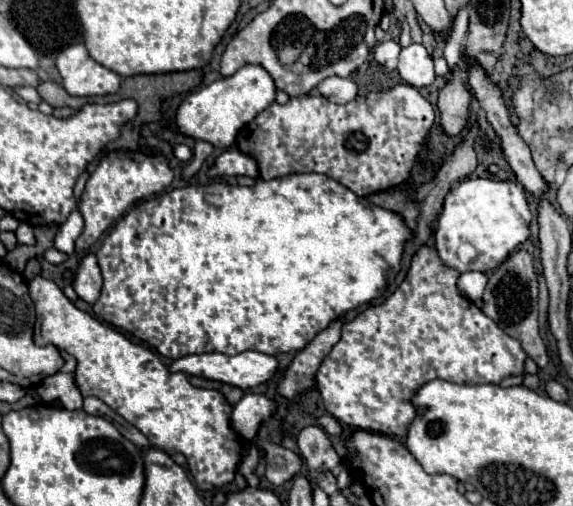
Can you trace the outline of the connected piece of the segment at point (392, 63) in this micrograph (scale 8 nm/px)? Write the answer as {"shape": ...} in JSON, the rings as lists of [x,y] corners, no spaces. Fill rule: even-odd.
{"shape":[[[380,41],[374,47],[374,59],[384,65],[386,69],[396,69],[398,65],[398,55],[400,55],[400,45],[396,41]]]}

